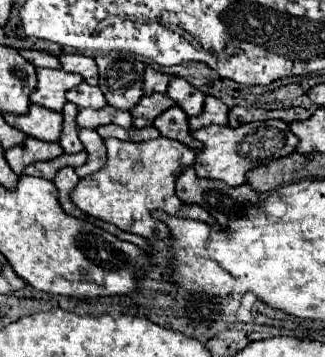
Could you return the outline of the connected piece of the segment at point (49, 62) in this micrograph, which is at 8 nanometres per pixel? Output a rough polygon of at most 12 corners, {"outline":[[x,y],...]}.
{"outline":[[19,50],[35,68],[61,68],[49,52]]}

